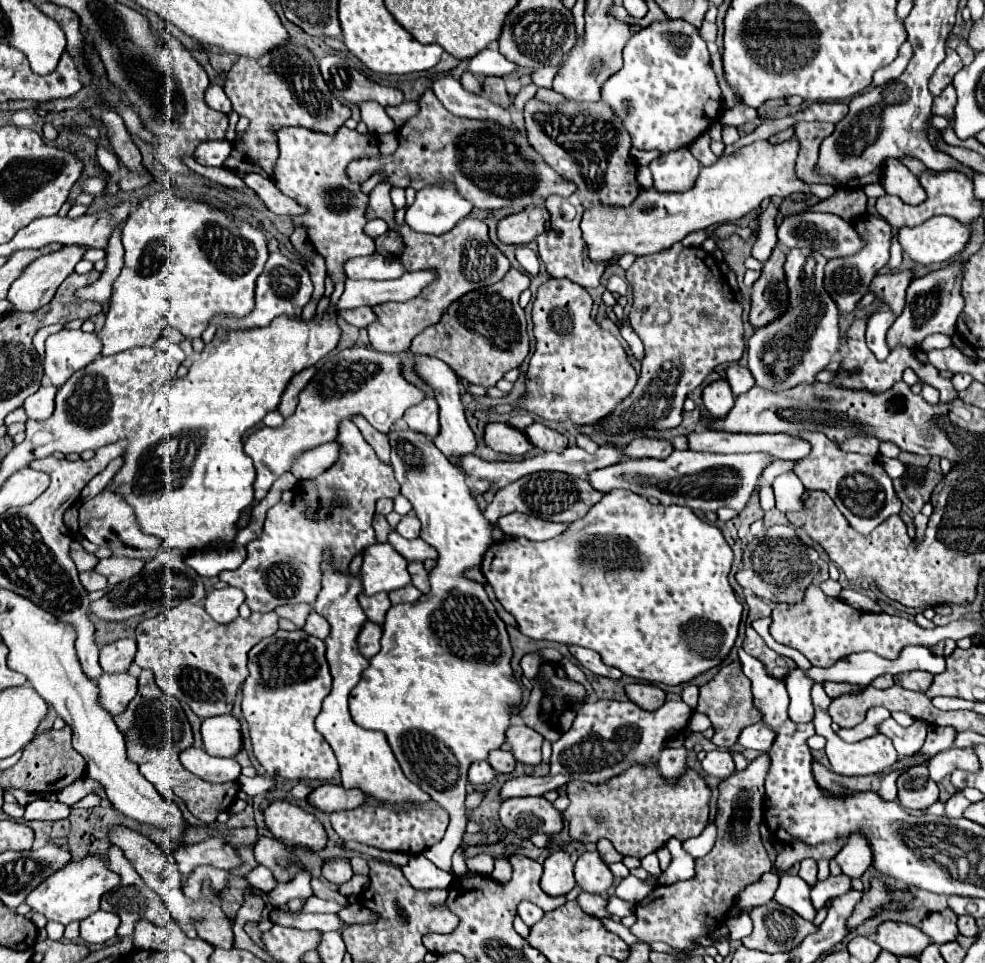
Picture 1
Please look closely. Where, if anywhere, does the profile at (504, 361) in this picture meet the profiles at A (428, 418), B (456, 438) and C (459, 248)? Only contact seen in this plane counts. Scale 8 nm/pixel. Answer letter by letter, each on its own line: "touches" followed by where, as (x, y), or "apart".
A: apart
B: touches (438, 359)
C: touches (456, 300)

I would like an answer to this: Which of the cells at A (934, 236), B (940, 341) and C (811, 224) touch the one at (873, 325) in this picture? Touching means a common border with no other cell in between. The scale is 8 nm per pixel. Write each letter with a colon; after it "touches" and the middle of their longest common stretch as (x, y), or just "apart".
A: apart
B: apart
C: apart

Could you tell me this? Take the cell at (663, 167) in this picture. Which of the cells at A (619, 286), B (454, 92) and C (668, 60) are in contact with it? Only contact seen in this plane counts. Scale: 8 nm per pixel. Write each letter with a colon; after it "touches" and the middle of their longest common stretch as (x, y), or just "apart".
A: apart
B: apart
C: touches (674, 150)

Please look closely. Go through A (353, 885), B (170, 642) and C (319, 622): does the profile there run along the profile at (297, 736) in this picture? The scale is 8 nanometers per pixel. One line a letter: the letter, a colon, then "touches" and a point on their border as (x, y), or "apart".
A: apart
B: touches (250, 650)
C: touches (313, 635)

